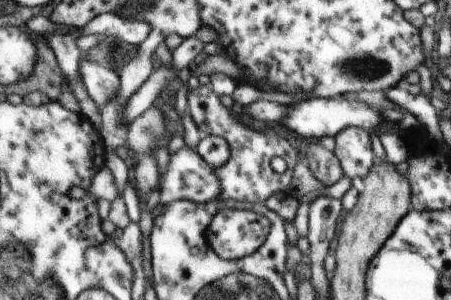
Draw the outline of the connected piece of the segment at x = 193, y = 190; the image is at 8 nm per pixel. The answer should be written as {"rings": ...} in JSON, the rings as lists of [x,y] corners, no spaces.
{"rings":[[[184,146],[169,157],[166,172],[160,174],[159,204],[153,210],[152,218],[162,206],[176,200],[206,203],[217,199],[221,192],[218,178],[194,148]]]}

